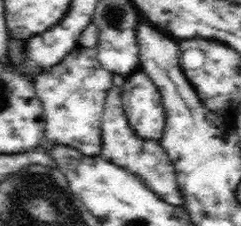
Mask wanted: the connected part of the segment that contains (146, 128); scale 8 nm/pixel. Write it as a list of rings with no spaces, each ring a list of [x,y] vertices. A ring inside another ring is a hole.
[[[138,70],[125,77],[122,88],[122,104],[131,128],[140,138],[160,141],[164,130],[166,113],[161,94],[152,80]]]

